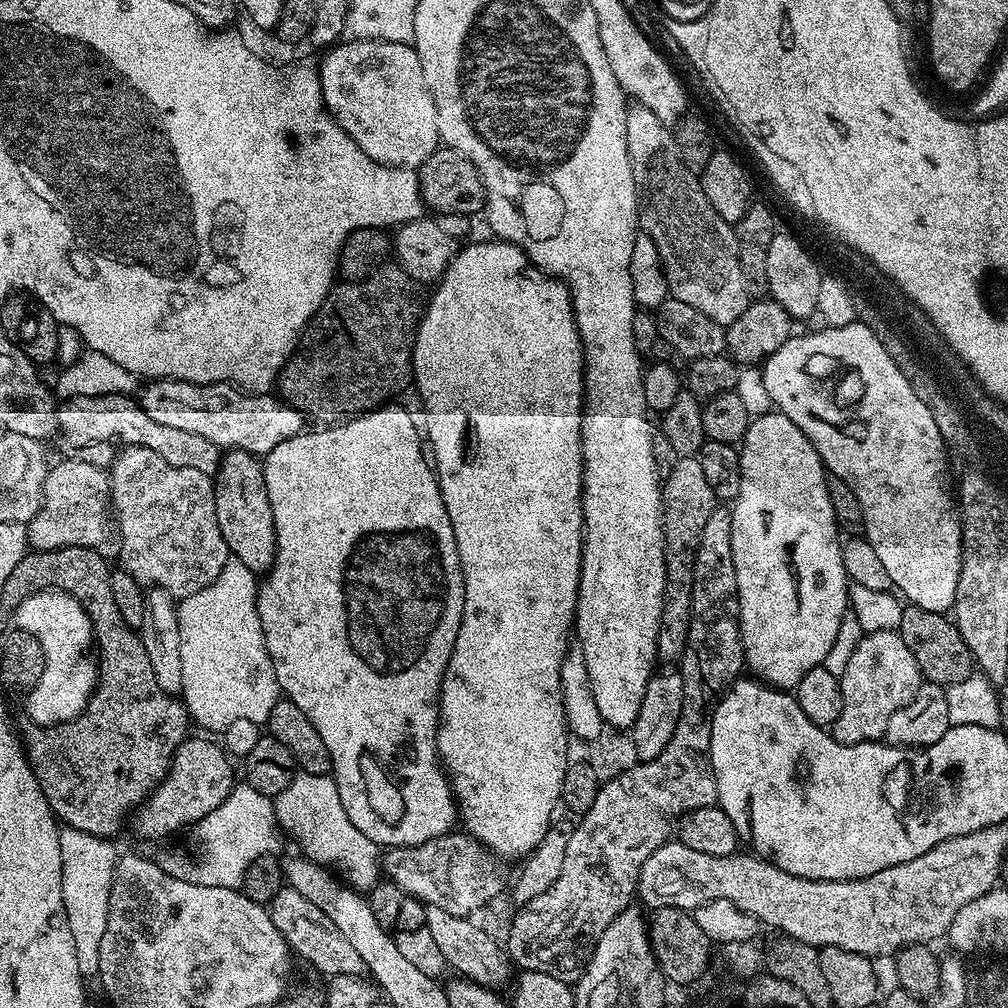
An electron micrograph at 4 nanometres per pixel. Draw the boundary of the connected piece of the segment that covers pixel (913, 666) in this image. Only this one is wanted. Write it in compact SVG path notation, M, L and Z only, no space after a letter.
M899 631L864 634L840 676L842 714L830 725L832 737L843 744L883 741L891 716L918 694L921 683L918 662L910 654L910 646L902 642Z

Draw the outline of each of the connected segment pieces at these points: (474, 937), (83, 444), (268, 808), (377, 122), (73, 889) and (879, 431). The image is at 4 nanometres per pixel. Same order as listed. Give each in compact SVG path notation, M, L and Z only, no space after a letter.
M433 904L426 907L426 933L432 939L432 944L444 955L444 960L463 979L474 984L481 984L484 988L500 990L504 983L511 981L514 976L514 965L508 959L508 953L484 928L475 924L475 919L466 916L446 914Z
M131 395L118 396L75 396L73 400L64 400L56 409L58 440L64 443L69 457L94 466L107 469L116 459L116 453L129 444L154 450L162 454L170 466L202 470L202 474L215 477L220 468L222 449L199 434L189 434L187 430L177 430L174 426L162 426L154 422L150 414L141 408Z
M246 782L237 783L226 802L222 802L218 810L210 810L210 814L206 814L206 818L195 825L194 832L200 843L200 857L196 864L184 864L180 860L167 861L168 871L181 880L202 886L222 886L237 890L243 889L244 875L250 862L254 862L254 858L279 853L280 838L282 839L273 797L258 794L258 790L254 790Z
M353 40L337 43L323 53L324 61L318 64L320 93L324 96L324 107L333 120L342 126L347 136L364 153L374 158L375 164L385 164L391 168L419 169L420 165L441 147L438 134L438 110L434 98L426 86L422 74L422 62L411 44L386 42L385 40Z
M61 827L60 845L62 846L62 902L66 906L66 922L70 922L70 938L74 938L74 950L78 954L78 970L85 978L95 977L99 973L98 954L102 946L102 937L106 934L106 918L110 910L110 886L114 878L118 851L111 839L86 834L82 830Z
M857 322L838 329L826 327L822 332L809 331L805 335L792 335L785 344L778 346L778 350L774 350L774 354L770 354L768 360L764 361L762 373L766 384L766 394L770 394L775 411L788 415L790 420L798 426L798 430L802 430L802 434L810 438L814 450L818 450L825 469L831 475L842 478L842 482L846 482L846 486L854 490L864 519L863 535L870 542L870 546L874 546L874 554L878 554L886 574L890 574L893 589L913 608L947 613L956 602L958 574L962 568L962 530L954 494L944 489L944 456L940 456L941 437L936 436L936 424L932 424L932 416L924 412L924 404L916 400L918 396L913 396L912 392L908 392L910 386L908 376L900 373L900 368L896 365L896 356L883 348L882 342L867 325Z

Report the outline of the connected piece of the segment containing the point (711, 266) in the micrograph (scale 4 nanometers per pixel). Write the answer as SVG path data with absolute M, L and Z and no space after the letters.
M639 106L629 107L626 118L626 146L634 174L638 224L643 235L652 239L654 246L658 246L669 297L702 310L702 314L706 314L706 318L714 322L725 326L732 324L734 318L738 318L738 314L742 314L742 310L746 310L750 303L746 281L739 268L739 244L736 241L735 227L727 224L716 213L714 206L710 206L706 194L700 189L699 175L691 172L686 162L682 162L682 154L678 154L673 129L654 118L650 110Z

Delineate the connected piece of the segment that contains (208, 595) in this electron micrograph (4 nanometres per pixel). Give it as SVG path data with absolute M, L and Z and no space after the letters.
M229 558L222 566L222 574L210 582L198 594L190 594L179 601L178 638L182 642L182 703L189 717L205 728L208 734L223 733L230 722L238 718L250 718L250 722L267 725L270 710L282 698L270 654L266 650L266 638L262 634L262 618L258 618L256 594L258 591L257 573L251 572L242 562Z

